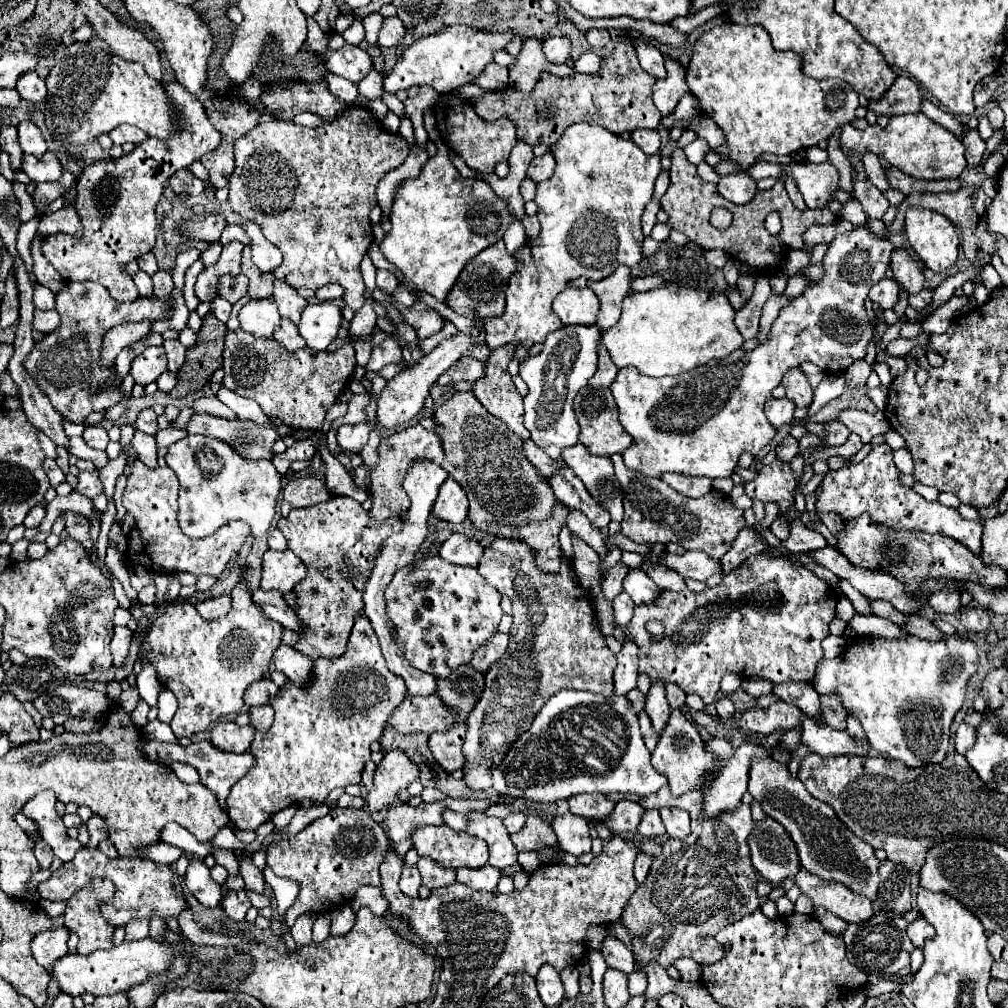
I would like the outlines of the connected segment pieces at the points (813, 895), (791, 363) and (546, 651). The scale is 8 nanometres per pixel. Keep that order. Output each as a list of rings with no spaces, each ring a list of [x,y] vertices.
[[[803,867],[795,877],[795,883],[801,887],[803,895],[813,901],[815,907],[823,907],[847,923],[861,923],[873,915],[873,905],[867,897],[855,895],[841,883],[819,879]]]
[[[867,223],[855,225],[853,231],[837,235],[831,241],[823,259],[825,275],[807,287],[801,297],[795,297],[787,307],[781,309],[779,317],[773,321],[767,341],[761,347],[743,351],[743,357],[737,357],[737,351],[733,351],[723,359],[711,359],[711,363],[677,377],[653,379],[639,375],[635,367],[619,369],[617,379],[611,383],[611,393],[619,407],[621,425],[633,435],[633,447],[623,451],[625,465],[657,479],[663,473],[711,479],[731,477],[741,453],[757,455],[775,437],[775,429],[763,415],[763,405],[771,397],[771,391],[781,383],[787,369],[799,367],[803,361],[811,361],[827,373],[843,373],[853,359],[861,359],[865,355],[865,345],[873,337],[873,325],[863,309],[863,301],[867,299],[869,289],[885,277],[885,271],[891,263],[891,253],[893,245],[879,239]]]
[[[495,539],[483,553],[479,563],[479,573],[491,583],[499,593],[507,595],[513,603],[513,625],[509,631],[507,653],[495,661],[485,675],[485,689],[467,719],[465,737],[465,781],[471,789],[491,789],[491,767],[503,761],[505,753],[511,749],[515,737],[527,731],[537,715],[537,711],[549,701],[551,695],[569,687],[585,689],[591,693],[601,693],[605,697],[613,695],[613,671],[617,667],[615,653],[607,647],[605,635],[597,627],[595,605],[591,591],[585,591],[575,575],[573,561],[563,555],[561,569],[557,573],[545,573],[535,563],[535,551],[517,539]]]

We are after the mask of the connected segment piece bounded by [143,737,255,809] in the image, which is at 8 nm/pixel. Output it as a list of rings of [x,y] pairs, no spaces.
[[[143,737],[143,753],[151,759],[151,761],[157,761],[157,763],[170,765],[172,762],[189,763],[193,765],[199,775],[201,775],[201,783],[205,787],[209,787],[217,799],[219,799],[219,805],[225,809],[225,797],[229,795],[231,787],[235,781],[239,781],[249,769],[251,765],[255,763],[255,757],[251,753],[231,753],[231,751],[223,751],[219,747],[215,747],[211,741],[197,741],[193,745],[183,747],[178,744],[172,744],[167,742],[155,741],[155,739],[149,739],[149,737]]]

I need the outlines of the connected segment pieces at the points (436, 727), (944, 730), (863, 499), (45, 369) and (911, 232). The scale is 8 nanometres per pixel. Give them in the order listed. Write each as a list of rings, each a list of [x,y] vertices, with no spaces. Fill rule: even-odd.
[[[409,695],[395,707],[387,721],[395,731],[409,735],[409,733],[435,733],[445,731],[453,723],[453,713],[441,703],[437,695],[415,697]]]
[[[961,633],[943,635],[939,641],[927,641],[915,635],[899,639],[857,637],[839,657],[819,661],[813,687],[819,695],[837,695],[841,699],[845,711],[861,721],[873,749],[889,755],[891,759],[903,761],[907,767],[919,767],[927,763],[941,763],[945,759],[949,727],[965,701],[967,681],[977,671],[977,665],[977,645],[971,637]]]
[[[881,443],[871,449],[871,453],[845,469],[829,471],[821,481],[821,495],[815,503],[817,513],[837,513],[845,521],[857,519],[863,513],[869,513],[871,519],[879,525],[897,529],[897,531],[927,531],[927,533],[943,533],[947,537],[957,539],[975,555],[981,553],[981,531],[983,527],[979,523],[967,521],[959,515],[957,509],[945,507],[939,501],[927,501],[923,499],[913,487],[907,487],[899,479],[899,471],[893,463],[893,451],[889,445]]]
[[[85,281],[67,283],[57,295],[55,309],[61,315],[61,325],[33,345],[25,359],[25,369],[65,419],[83,423],[89,413],[109,409],[113,403],[121,401],[119,387],[115,391],[95,395],[95,391],[99,391],[99,383],[111,375],[111,371],[99,371],[99,339],[103,337],[103,331],[121,323],[169,319],[169,299],[161,301],[157,297],[139,297],[133,303],[115,303],[103,287]]]
[[[909,207],[905,213],[905,233],[925,267],[941,273],[957,261],[959,235],[939,211]]]

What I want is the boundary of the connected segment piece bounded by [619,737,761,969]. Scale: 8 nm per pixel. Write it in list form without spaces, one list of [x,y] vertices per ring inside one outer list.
[[[711,737],[705,741],[705,747],[719,757],[719,763],[717,771],[709,773],[699,789],[675,797],[669,785],[665,785],[655,795],[641,799],[641,805],[647,809],[681,807],[689,811],[693,819],[689,839],[663,843],[663,851],[653,859],[653,867],[645,883],[637,887],[619,917],[621,925],[633,933],[633,957],[635,963],[641,965],[657,961],[663,969],[667,969],[681,957],[689,957],[701,965],[713,965],[723,957],[723,949],[715,941],[715,933],[723,925],[739,921],[741,917],[761,909],[755,893],[757,875],[751,867],[747,847],[747,835],[753,827],[751,807],[739,803],[735,811],[721,813],[711,819],[703,817],[703,797],[713,787],[721,767],[725,767],[729,757],[733,757],[735,747],[725,737]]]

